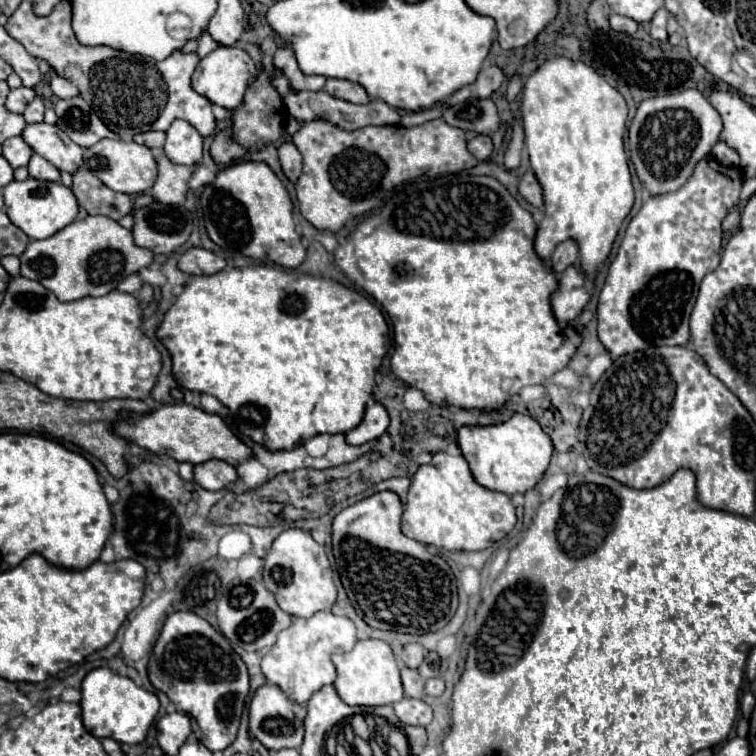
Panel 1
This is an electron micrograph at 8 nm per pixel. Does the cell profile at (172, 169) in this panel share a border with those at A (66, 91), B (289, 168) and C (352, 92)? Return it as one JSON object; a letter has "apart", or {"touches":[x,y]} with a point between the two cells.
{"A":"apart","B":"apart","C":"apart"}

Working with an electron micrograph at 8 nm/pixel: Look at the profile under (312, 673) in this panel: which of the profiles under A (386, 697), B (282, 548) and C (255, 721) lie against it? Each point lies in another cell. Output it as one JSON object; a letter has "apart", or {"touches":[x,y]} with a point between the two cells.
{"A":{"touches":[334,666]},"B":{"touches":[311,615]},"C":{"touches":[285,693]}}

